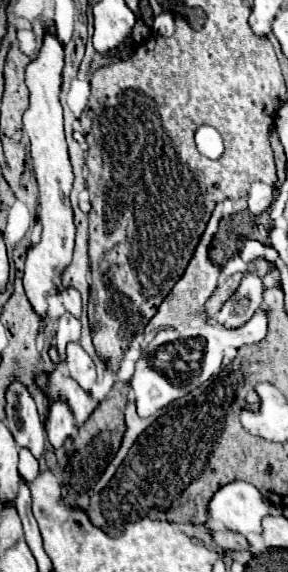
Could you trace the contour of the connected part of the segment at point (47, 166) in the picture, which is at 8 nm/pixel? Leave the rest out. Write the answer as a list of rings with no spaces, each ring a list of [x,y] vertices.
[[[45,36],[39,56],[27,66],[27,88],[31,92],[31,104],[23,114],[23,126],[31,140],[33,170],[39,184],[39,222],[43,226],[41,242],[27,252],[23,286],[33,310],[45,318],[47,316],[47,296],[57,294],[61,284],[61,274],[69,266],[75,244],[75,224],[69,194],[73,188],[73,168],[69,162],[65,132],[63,132],[63,108],[59,102],[61,92],[61,72],[63,72],[63,48],[57,36]]]

